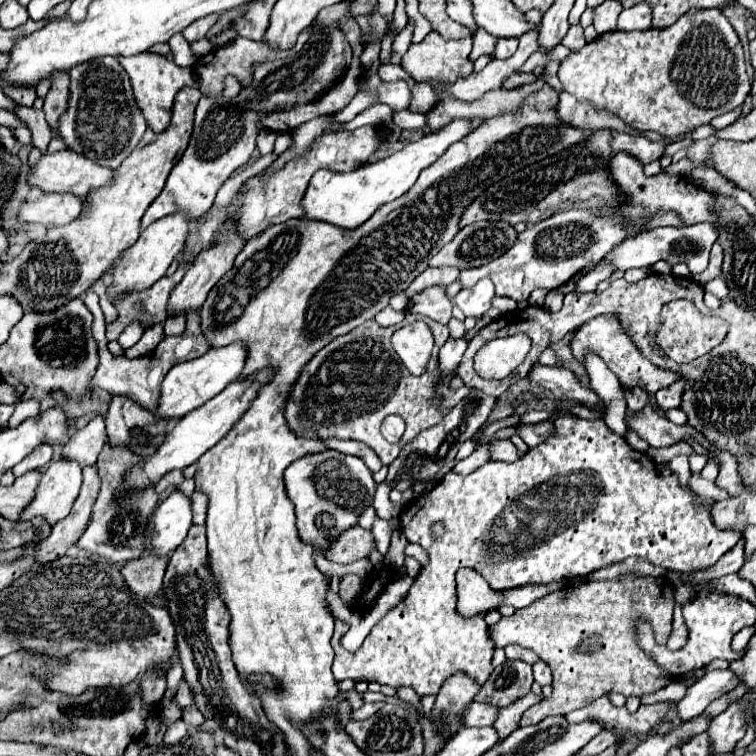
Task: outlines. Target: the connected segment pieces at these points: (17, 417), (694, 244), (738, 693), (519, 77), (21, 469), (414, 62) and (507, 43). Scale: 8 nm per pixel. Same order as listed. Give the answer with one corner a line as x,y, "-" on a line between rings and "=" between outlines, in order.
28,399
28,401
20,401
16,403
16,409
14,409
14,415
10,417
8,421
8,427
14,427
14,425
20,425
26,417
32,417
40,411
40,403
34,401
34,399
=
696,223
696,225
690,225
686,229
658,227
658,229
652,229
652,231
642,231
636,237
624,239
602,261
590,263
586,269
582,269
582,273
594,271
600,265
614,265
614,271
628,271
628,269
634,269
634,267
652,267
656,261
666,259
670,265
686,261
690,273
696,275
696,273
702,273
708,267
710,247
716,241
716,237
718,237
718,229
716,229
714,223
=
739,684
735,689
728,692
726,695
714,700
702,713
710,719
714,719
716,715
719,715
724,711
729,704
741,698
746,692
746,686
744,684
=
516,73
510,81
506,81
504,89
512,89
512,87
518,87
518,85
532,83
536,80
536,77
532,73
=
42,445
42,449
34,449
34,453
30,453
30,457
26,457
26,461
14,465
12,473
14,473
14,477
22,477
24,473
28,473
32,469
40,469
40,467
48,465
50,457
52,457
52,447
=
430,33
426,35
424,41
412,43
408,51
402,57
402,67
412,75
414,81
418,83
442,83
442,85
452,85
460,77
468,77
472,71
472,63
468,61
472,49
472,39
466,39
466,43
450,43
444,37
=
500,37
496,41
496,51
494,51
494,57
496,59
506,59
510,57
514,51
517,50
518,39
516,37

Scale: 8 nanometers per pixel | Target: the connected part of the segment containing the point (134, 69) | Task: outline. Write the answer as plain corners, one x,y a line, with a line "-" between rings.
150,51
140,53
136,57
118,57
118,59
120,59
120,65
126,69
126,73
130,75
134,97
136,97
140,109
144,111
148,125
154,131
166,129
170,125
170,117
172,117
174,95
186,85
196,85
194,69
192,67
178,67
172,59
158,55
158,53
150,53

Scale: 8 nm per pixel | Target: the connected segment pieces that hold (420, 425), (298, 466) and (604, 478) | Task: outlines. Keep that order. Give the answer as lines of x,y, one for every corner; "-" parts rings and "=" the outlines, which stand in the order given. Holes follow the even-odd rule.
366,321
346,335
332,339
322,347
300,371
300,377
292,385
292,393
286,399
286,423
304,439
342,439
366,443
384,465
392,463
402,445
412,441
420,431
438,425
444,413
438,409
436,387
442,379
438,365
438,351
434,349
428,369
420,377
412,377
404,365
392,361
390,337
402,325
380,327
376,321
-
388,413
398,413
406,421
406,431
396,445
388,445
380,435
380,423
=
334,449
294,461
284,473
284,485
288,499
296,507
296,527
302,543
318,549
330,547
340,533
354,527
360,513
372,505
376,493
376,483
366,463
352,455
340,455
=
574,417
556,419
554,433
544,443
530,449
518,463
490,461
466,477
448,471
428,495
422,495
416,503
414,499
410,501
400,515
400,525
410,543
418,543
428,551
430,561
420,569
406,597
382,617
358,651
350,653
342,647
340,639
348,631
348,623
336,619
332,639
336,657
332,671
336,681
348,677
378,681
392,687
410,685
418,695
436,695
444,681
456,673
468,675
478,685
484,685
492,673
490,661
494,641
488,635
482,615
474,619
456,615
454,575
460,567
476,569
494,591
528,583
548,585
566,577
586,577
592,571
620,563
628,557
642,557
656,567
690,575
692,571
714,565
740,539
740,533
722,531
712,525
710,515
704,509
696,509
692,495
680,487
676,475
660,477
654,461
646,453
634,451
626,439
610,431
604,421
-
434,521
444,523
446,533
442,537
432,537
430,525

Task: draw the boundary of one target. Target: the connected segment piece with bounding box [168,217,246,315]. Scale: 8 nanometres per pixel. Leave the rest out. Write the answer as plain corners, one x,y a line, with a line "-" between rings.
230,217
226,219
226,223
222,223
222,227
218,229
216,237
214,237
214,245
210,245
208,249
202,249
196,259
194,265
190,265
190,269
186,271
184,279
176,285
176,289
170,293
170,301
168,301
168,315
176,313
176,311
186,311
186,309
200,309
202,303
206,301
208,291
220,281
220,277
232,267
236,255
244,249
246,241
244,237
238,233
234,221
230,221

